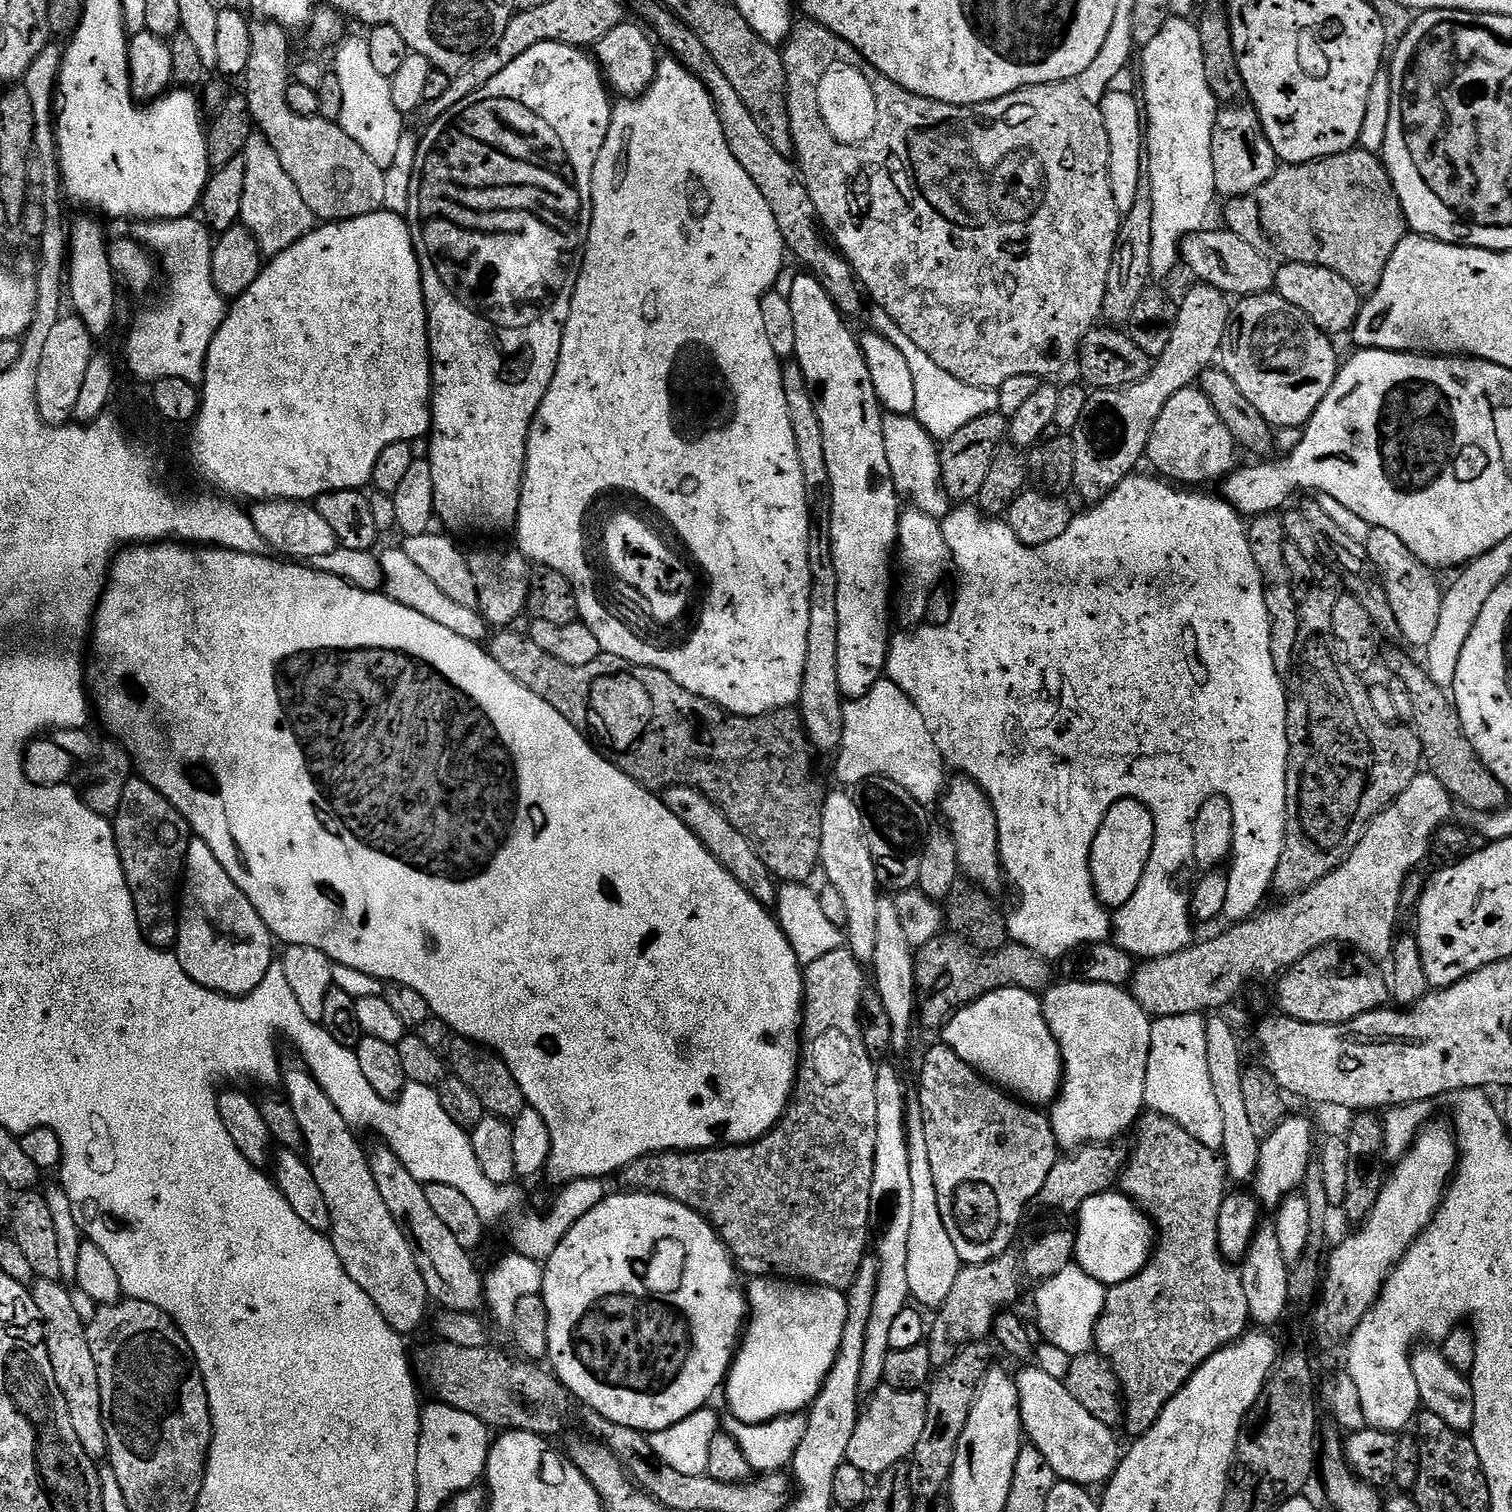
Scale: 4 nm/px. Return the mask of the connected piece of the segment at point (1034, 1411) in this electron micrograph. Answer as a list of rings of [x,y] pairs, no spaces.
[[[1035,1366],[1021,1367],[1014,1379],[1020,1399],[1020,1417],[1024,1423],[1025,1437],[1042,1450],[1046,1462],[1054,1466],[1057,1477],[1069,1484],[1093,1486],[1107,1485],[1120,1465],[1122,1447],[1116,1441],[1111,1427],[1103,1425],[1089,1410],[1070,1394],[1065,1381],[1042,1374]]]

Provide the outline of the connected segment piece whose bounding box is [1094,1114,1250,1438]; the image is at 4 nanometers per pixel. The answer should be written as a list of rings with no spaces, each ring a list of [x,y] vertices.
[[[1155,1114],[1141,1115],[1138,1123],[1135,1125],[1134,1133],[1135,1132],[1136,1145],[1133,1146],[1132,1152],[1130,1148],[1130,1159],[1125,1163],[1124,1171],[1121,1172],[1118,1177],[1118,1188],[1125,1196],[1130,1197],[1139,1211],[1143,1212],[1149,1220],[1154,1222],[1156,1237],[1152,1254],[1148,1257],[1148,1264],[1144,1269],[1134,1278],[1130,1278],[1121,1284],[1111,1285],[1111,1287],[1108,1288],[1108,1297],[1106,1298],[1104,1313],[1098,1318],[1096,1342],[1094,1345],[1095,1351],[1100,1353],[1101,1356],[1104,1356],[1105,1359],[1112,1364],[1112,1368],[1117,1374],[1123,1397],[1123,1411],[1126,1413],[1126,1424],[1128,1422],[1129,1437],[1132,1438],[1143,1436],[1146,1430],[1150,1430],[1150,1426],[1154,1426],[1158,1414],[1162,1414],[1166,1402],[1170,1402],[1170,1398],[1174,1398],[1174,1394],[1178,1394],[1178,1390],[1182,1390],[1184,1383],[1186,1383],[1215,1352],[1222,1350],[1227,1344],[1232,1344],[1235,1340],[1239,1340],[1250,1328],[1243,1278],[1235,1267],[1232,1269],[1231,1266],[1228,1265],[1231,1264],[1229,1257],[1225,1256],[1224,1251],[1220,1249],[1220,1239],[1218,1238],[1218,1214],[1222,1210],[1222,1202],[1224,1201],[1226,1193],[1229,1191],[1228,1186],[1230,1187],[1230,1179],[1223,1155],[1221,1155],[1217,1149],[1202,1146],[1202,1142],[1198,1142],[1198,1138],[1186,1134],[1186,1130],[1182,1130],[1182,1126],[1178,1126],[1173,1120],[1165,1116],[1157,1116]]]

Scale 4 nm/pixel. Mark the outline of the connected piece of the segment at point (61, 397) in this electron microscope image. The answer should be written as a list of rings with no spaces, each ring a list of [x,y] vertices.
[[[64,314],[50,338],[46,347],[40,352],[37,378],[38,414],[49,426],[67,424],[74,417],[74,406],[78,402],[78,394],[82,390],[82,382],[86,379],[86,370],[94,355],[94,337],[90,330],[75,314]]]

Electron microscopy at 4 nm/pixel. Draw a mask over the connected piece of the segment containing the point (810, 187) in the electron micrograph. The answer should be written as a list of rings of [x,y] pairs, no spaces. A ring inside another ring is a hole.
[[[805,19],[803,23],[797,23],[793,27],[792,33],[788,35],[788,39],[782,48],[786,82],[788,83],[788,113],[790,114],[790,134],[792,135],[794,160],[798,165],[800,179],[803,180],[806,190],[810,194],[810,202],[814,202],[814,210],[823,231],[831,239],[832,236],[836,239],[837,245],[835,244],[835,247],[840,255],[848,261],[849,266],[852,267],[855,279],[862,285],[863,291],[869,297],[872,295],[876,299],[874,301],[875,307],[882,308],[886,314],[890,314],[890,318],[896,325],[910,338],[914,338],[914,346],[918,346],[918,350],[930,354],[930,358],[934,358],[934,362],[938,362],[938,366],[942,366],[942,370],[946,370],[946,374],[954,374],[954,378],[958,378],[958,382],[966,382],[966,386],[998,390],[1002,386],[1002,382],[1007,382],[1010,378],[1018,378],[1018,374],[1052,378],[1048,376],[1062,371],[1071,360],[1073,363],[1077,359],[1080,343],[1084,341],[1085,334],[1097,327],[1104,311],[1106,278],[1110,274],[1110,262],[1116,249],[1116,235],[1120,229],[1122,219],[1118,206],[1114,206],[1114,190],[1110,190],[1110,174],[1108,173],[1108,167],[1110,166],[1110,138],[1106,134],[1106,122],[1102,122],[1099,104],[1088,101],[1082,95],[1082,90],[1078,90],[1075,82],[1066,80],[1020,88],[1016,92],[1011,92],[1002,98],[991,100],[985,104],[943,104],[942,102],[934,102],[930,98],[910,94],[906,90],[902,90],[902,86],[890,82],[890,78],[886,78],[881,72],[874,70],[874,66],[870,66],[870,62],[866,62],[866,58],[862,58],[862,54],[858,54],[858,50],[854,46],[850,46],[850,42],[838,38],[838,34],[826,30],[826,26],[815,24],[809,19]],[[832,128],[840,128],[840,132],[844,136],[839,136]]]

